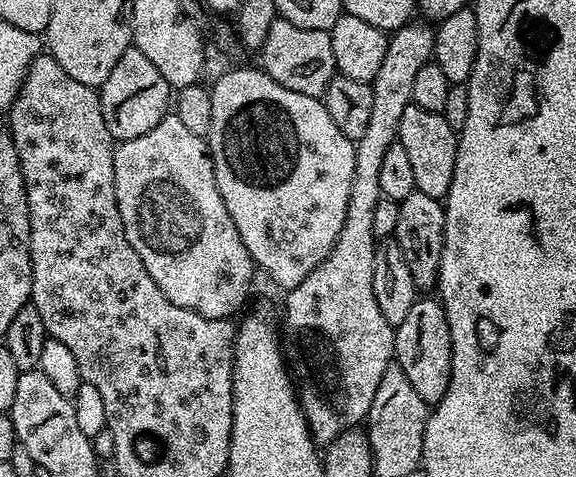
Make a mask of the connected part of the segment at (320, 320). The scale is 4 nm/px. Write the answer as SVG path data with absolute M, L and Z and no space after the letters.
M411 19L409 24L398 28L387 39L384 62L380 62L380 70L376 70L376 78L372 82L372 118L368 118L368 130L364 130L364 138L356 142L356 174L352 174L352 194L348 198L348 214L344 218L340 238L336 238L328 258L324 258L324 262L320 262L320 266L316 266L316 270L312 270L312 274L300 282L300 286L285 293L286 309L282 312L282 320L280 316L284 355L296 381L298 403L306 415L310 434L322 446L331 444L340 434L355 429L361 425L358 424L361 420L363 423L369 417L372 398L376 398L376 390L380 387L380 378L384 378L384 370L388 370L394 360L395 325L390 324L384 314L380 314L380 306L376 306L376 293L372 291L376 243L372 218L376 214L376 202L383 195L380 190L380 166L384 162L384 154L388 154L388 146L395 144L398 139L400 117L412 102L416 74L425 64L431 63L433 55L434 28L421 19Z

